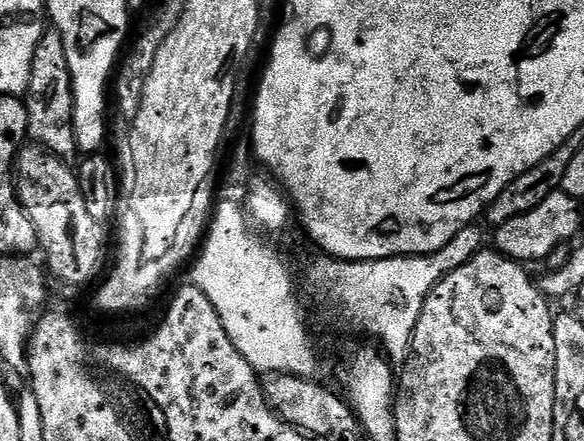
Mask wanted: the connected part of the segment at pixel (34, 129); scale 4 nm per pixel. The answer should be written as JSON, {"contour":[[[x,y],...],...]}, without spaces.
{"contour":[[[46,30],[42,33],[40,42],[36,46],[36,54],[32,58],[32,70],[28,78],[24,99],[30,123],[29,139],[37,147],[51,152],[53,156],[58,156],[67,162],[73,161],[73,156],[79,155],[76,130],[74,129],[74,87],[72,86],[72,74],[68,70],[68,54],[64,50],[64,38],[57,30]]]}

